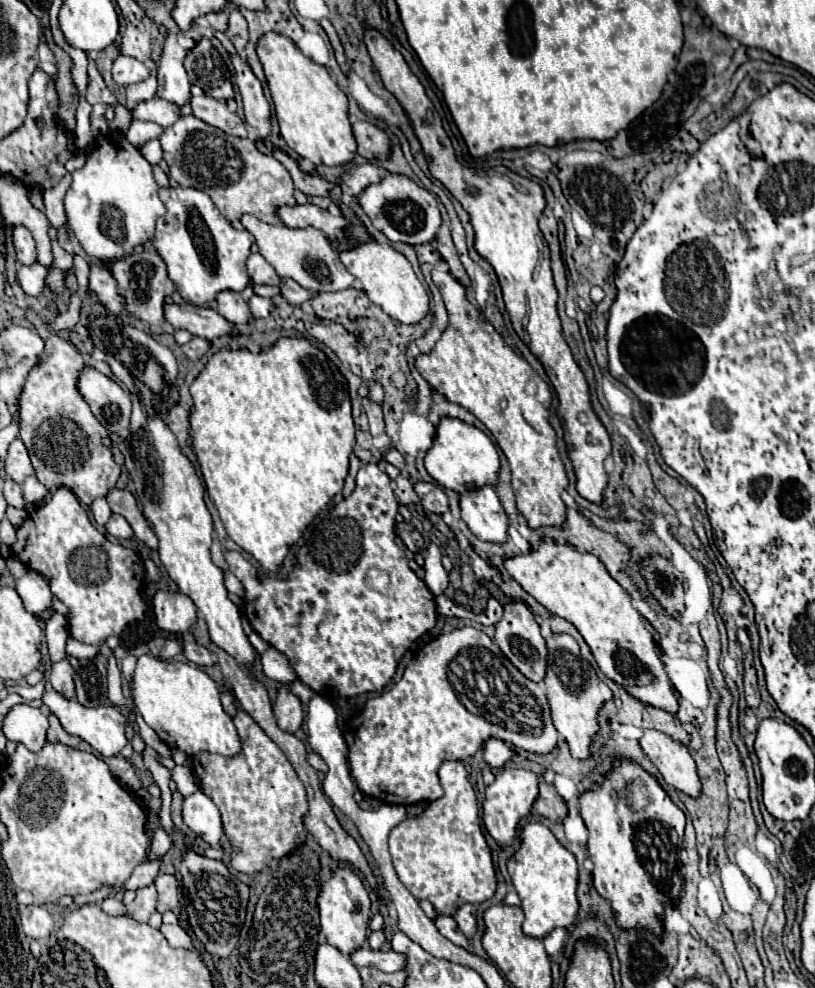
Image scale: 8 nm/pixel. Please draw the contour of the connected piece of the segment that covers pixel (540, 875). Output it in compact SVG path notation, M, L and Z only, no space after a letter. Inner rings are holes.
M527 822L521 828L521 846L509 858L507 872L521 898L521 908L525 912L523 932L533 938L543 938L557 926L569 926L577 914L577 862L575 856L551 834L551 830L541 822Z

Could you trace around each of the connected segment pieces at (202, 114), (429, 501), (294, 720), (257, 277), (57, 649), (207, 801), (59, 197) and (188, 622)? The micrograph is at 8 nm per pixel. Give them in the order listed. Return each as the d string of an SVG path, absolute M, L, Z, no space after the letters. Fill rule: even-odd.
M191 96L189 100L193 116L207 122L209 126L215 126L231 136L247 136L245 124L239 120L235 112L229 112L225 102L219 102L209 96Z
M417 482L415 484L415 492L417 492L417 496L419 496L419 500L421 500L425 510L435 512L435 514L443 514L443 512L449 510L447 496L445 496L445 492L437 484Z
M281 684L275 704L273 704L273 712L277 716L277 724L279 728L283 728L285 732L295 732L301 722L303 722L303 704L301 700L289 690L289 684Z
M251 253L246 263L246 270L249 278L257 284L277 286L281 282L281 278L275 274L275 270L265 262L260 253Z
M53 614L45 626L45 638L49 644L51 662L57 662L65 656L65 642L67 642L67 618L61 614Z
M201 790L183 800L183 822L213 848L219 846L219 840L223 836L221 814L215 802Z
M71 176L63 178L55 188L49 188L49 190L43 192L45 216L55 228L65 226L65 222L67 222L67 214L65 214L65 208L63 208L63 198L65 198L69 182L71 182Z
M157 592L153 596L155 622L165 632L185 632L197 620L195 604L179 592Z

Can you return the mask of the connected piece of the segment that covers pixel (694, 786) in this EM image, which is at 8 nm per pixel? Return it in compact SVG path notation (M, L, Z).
M645 730L639 744L651 762L659 768L667 784L675 786L679 792L691 798L699 798L701 780L697 774L697 764L685 744L659 730Z

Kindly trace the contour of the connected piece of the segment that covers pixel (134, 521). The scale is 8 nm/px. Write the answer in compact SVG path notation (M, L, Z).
M113 488L109 494L107 494L107 504L111 506L111 512L115 514L121 514L129 526L133 528L133 532L137 534L137 538L141 542L145 542L149 548L157 550L157 538L155 534L149 530L149 522L145 522L141 510L137 508L137 502L133 498L133 494L129 490L119 490L119 488Z

